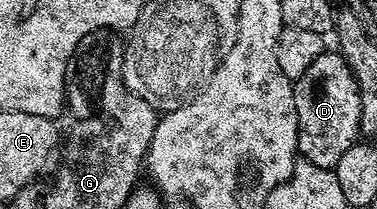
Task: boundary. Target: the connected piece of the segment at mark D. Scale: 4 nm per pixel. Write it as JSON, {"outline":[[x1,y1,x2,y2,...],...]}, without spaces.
{"outline":[[323,51,319,57,312,59,308,71,293,82,296,99,296,115,298,116,298,152,305,160,311,161,321,169,333,169,338,164,340,155,348,151,360,137,360,91,358,80,350,70,349,63,341,52]]}

